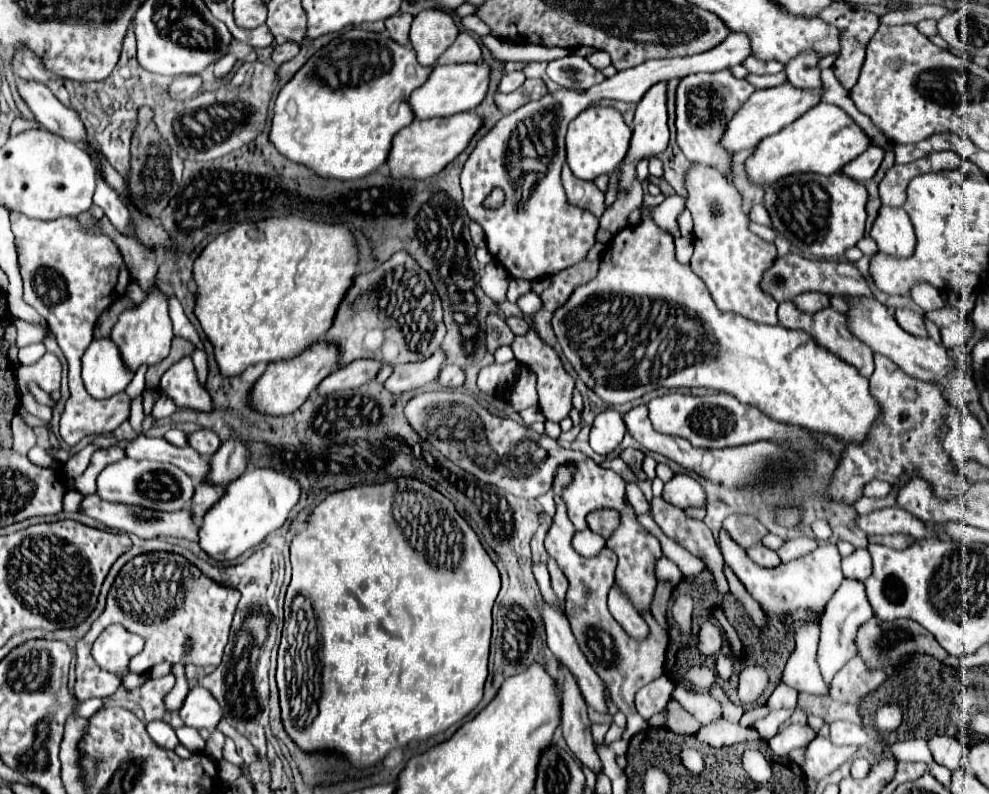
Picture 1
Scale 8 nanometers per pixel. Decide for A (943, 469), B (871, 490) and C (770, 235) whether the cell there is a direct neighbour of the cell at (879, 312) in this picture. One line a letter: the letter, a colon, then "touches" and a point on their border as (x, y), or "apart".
A: touches (905, 371)
B: apart
C: apart

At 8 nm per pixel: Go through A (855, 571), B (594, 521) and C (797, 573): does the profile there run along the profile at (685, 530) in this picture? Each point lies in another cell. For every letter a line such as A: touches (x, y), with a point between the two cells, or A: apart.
A: apart
B: apart
C: touches (720, 550)

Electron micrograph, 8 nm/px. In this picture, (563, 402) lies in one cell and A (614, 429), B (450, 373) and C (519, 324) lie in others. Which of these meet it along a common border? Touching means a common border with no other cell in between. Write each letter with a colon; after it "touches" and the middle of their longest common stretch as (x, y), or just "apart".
A: apart
B: apart
C: touches (523, 333)

